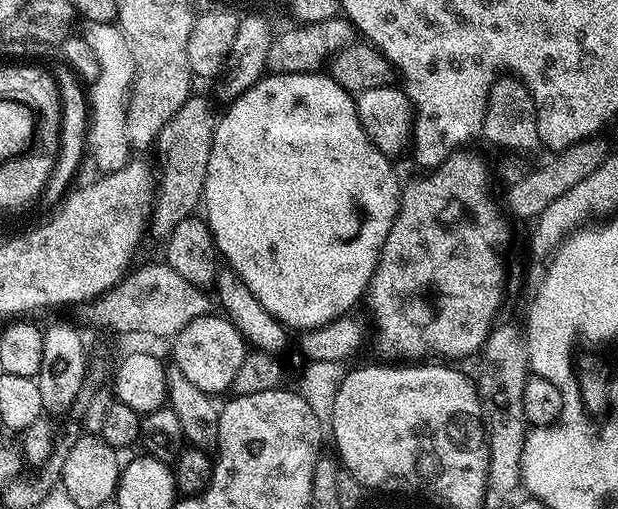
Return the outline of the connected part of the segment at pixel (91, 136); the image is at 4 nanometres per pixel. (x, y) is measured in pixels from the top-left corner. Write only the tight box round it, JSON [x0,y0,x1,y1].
[86,20,136,171]

